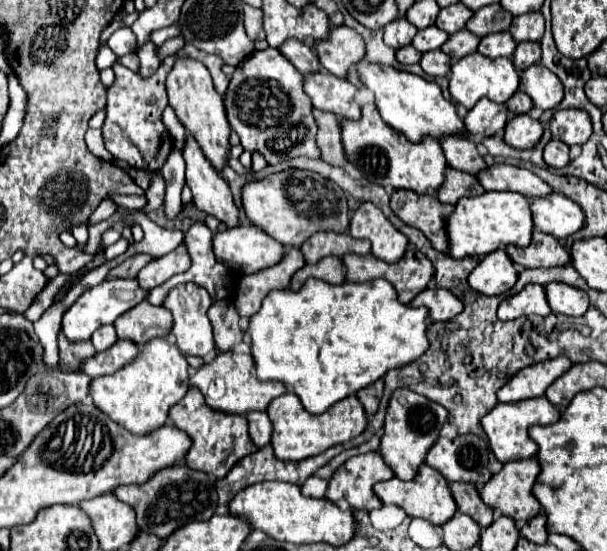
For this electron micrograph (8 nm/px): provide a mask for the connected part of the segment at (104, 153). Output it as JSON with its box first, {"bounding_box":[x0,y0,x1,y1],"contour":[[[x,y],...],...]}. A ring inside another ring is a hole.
{"bounding_box":[86,130,114,162],"contour":[[[88,130],[88,132],[86,132],[86,144],[88,144],[88,150],[90,150],[94,156],[100,156],[102,160],[108,160],[108,162],[114,160],[114,156],[104,148],[100,130]]]}

